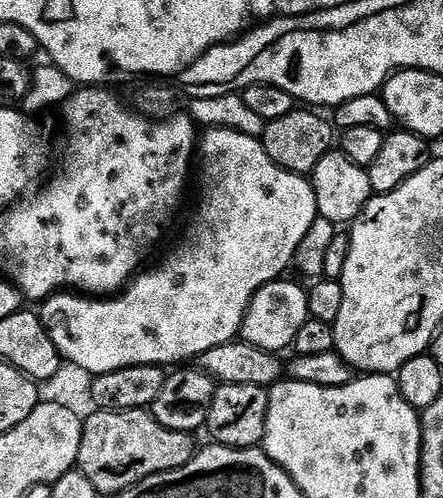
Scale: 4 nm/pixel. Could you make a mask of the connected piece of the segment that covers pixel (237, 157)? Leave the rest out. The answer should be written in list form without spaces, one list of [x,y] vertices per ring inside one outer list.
[[[207,129],[197,141],[197,169],[203,172],[203,194],[199,197],[199,210],[195,213],[195,223],[188,227],[183,242],[167,257],[167,263],[159,265],[156,269],[140,272],[122,291],[114,295],[80,295],[75,291],[60,291],[53,297],[42,302],[38,310],[41,323],[45,331],[49,331],[49,339],[53,339],[53,347],[57,347],[64,362],[76,364],[84,368],[92,375],[117,371],[125,367],[137,367],[138,365],[174,366],[176,363],[187,363],[190,359],[198,359],[202,353],[209,351],[218,345],[224,345],[227,341],[236,340],[240,336],[243,327],[243,317],[247,314],[247,308],[251,302],[251,296],[263,285],[270,281],[280,280],[287,268],[291,269],[295,260],[295,253],[301,247],[302,240],[309,234],[310,228],[316,218],[319,217],[319,208],[315,198],[315,186],[306,176],[298,173],[290,173],[282,169],[265,151],[262,140],[250,137],[244,133],[238,133],[232,129]]]

